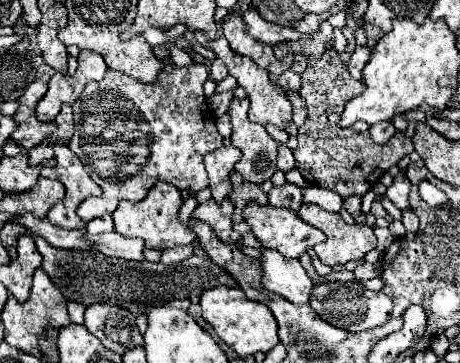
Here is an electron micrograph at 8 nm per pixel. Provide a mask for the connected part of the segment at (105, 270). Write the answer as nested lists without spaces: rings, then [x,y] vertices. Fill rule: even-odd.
[[[30,234],[36,244],[38,252],[44,256],[44,272],[48,278],[60,288],[62,296],[68,302],[92,306],[92,304],[116,304],[126,308],[132,314],[148,314],[154,306],[164,306],[174,298],[190,298],[192,294],[200,296],[204,290],[214,286],[238,286],[236,280],[220,270],[208,256],[190,256],[184,262],[174,266],[166,264],[152,264],[152,262],[128,262],[120,258],[108,258],[94,250],[64,250],[50,246],[44,238]]]

